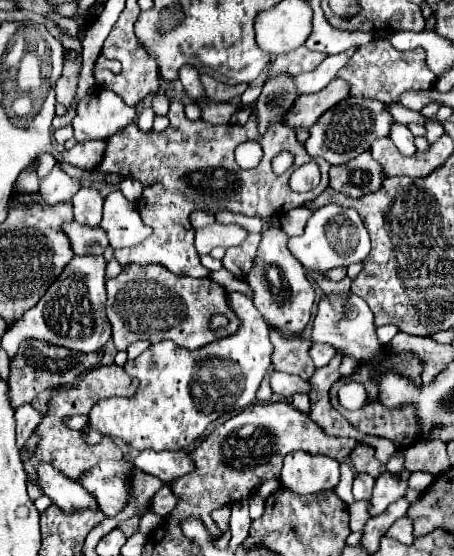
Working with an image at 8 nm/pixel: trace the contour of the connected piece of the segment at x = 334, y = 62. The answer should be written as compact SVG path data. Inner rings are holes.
M355 48L335 54L335 56L327 56L313 72L299 74L299 78L295 78L297 94L313 94L313 92L323 90L337 76L337 72L349 62L353 52L355 52Z

